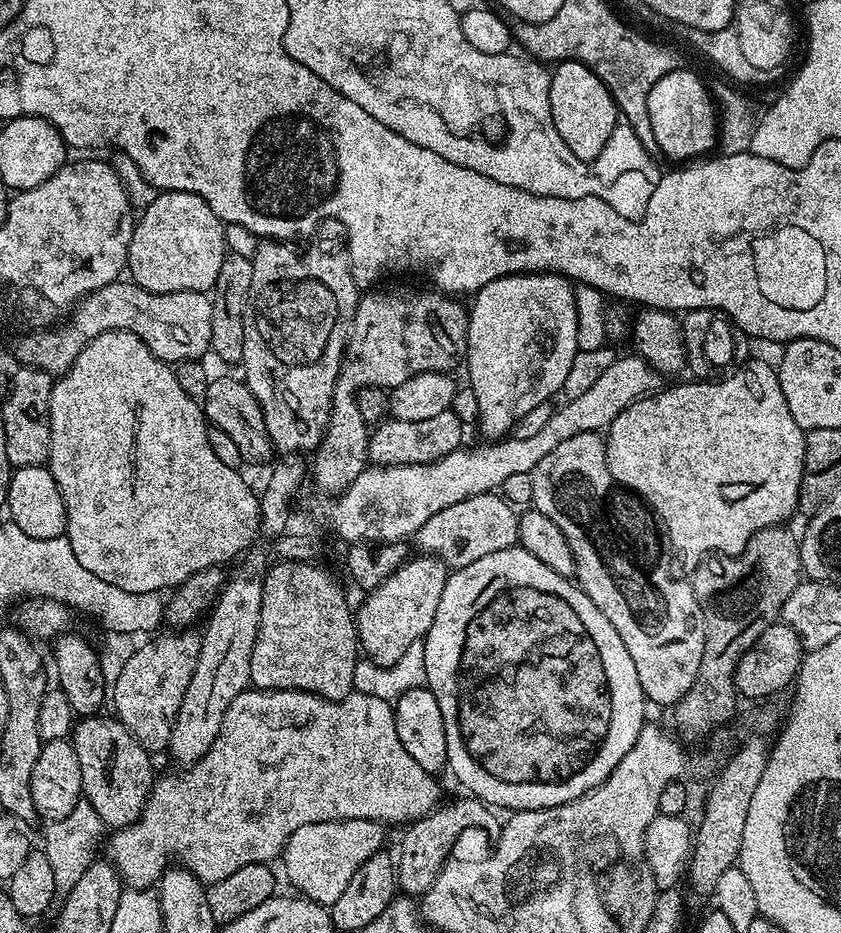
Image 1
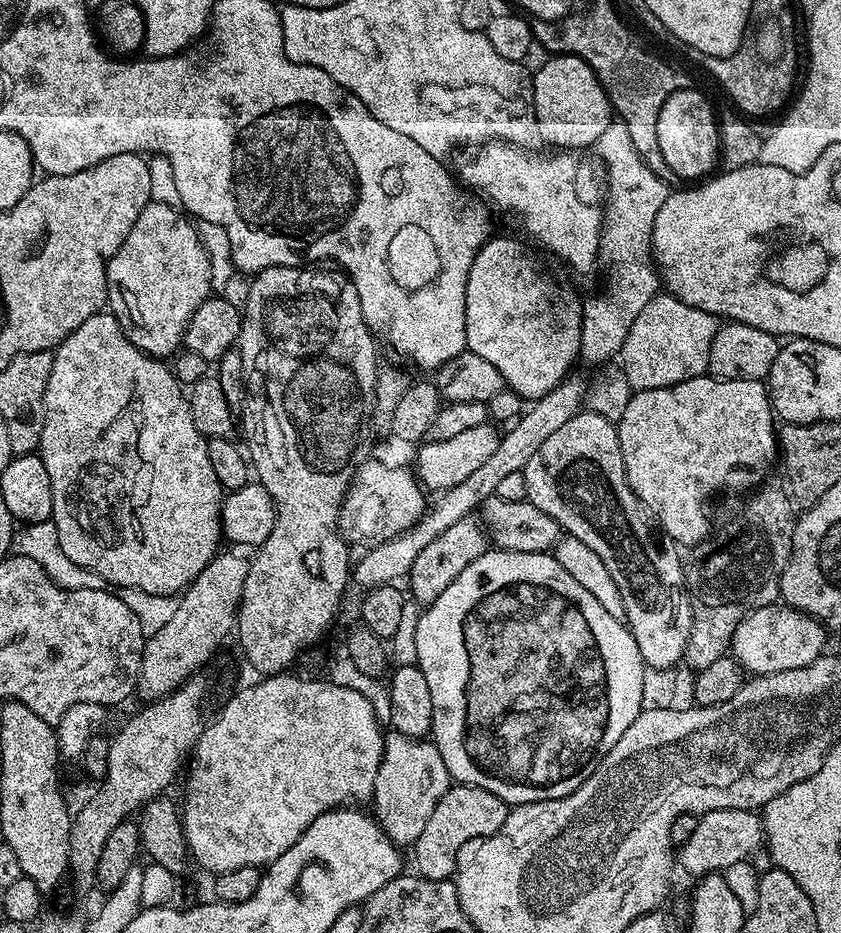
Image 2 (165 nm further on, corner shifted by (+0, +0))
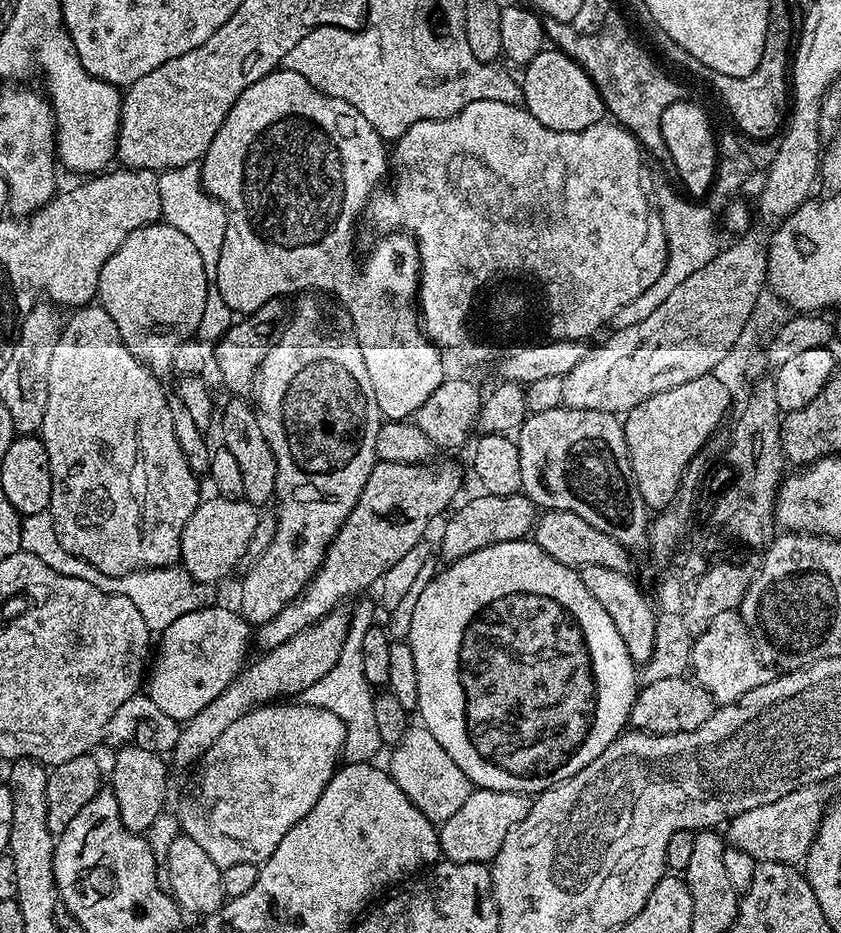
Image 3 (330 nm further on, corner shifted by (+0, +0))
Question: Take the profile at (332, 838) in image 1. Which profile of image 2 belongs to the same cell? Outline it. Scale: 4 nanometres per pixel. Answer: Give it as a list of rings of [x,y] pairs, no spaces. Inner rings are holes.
[[[389,731],[385,735],[384,753],[382,762],[378,766],[378,778],[374,778],[374,790],[370,804],[371,807],[376,807],[375,819],[393,844],[397,846],[415,845],[418,834],[422,834],[430,814],[434,814],[434,806],[438,806],[438,802],[442,802],[442,794],[446,794],[449,787],[450,777],[446,770],[446,762],[442,762],[442,754],[431,739],[415,740],[394,731]]]

